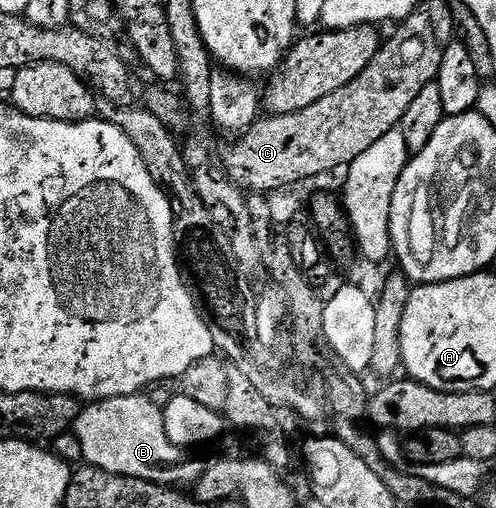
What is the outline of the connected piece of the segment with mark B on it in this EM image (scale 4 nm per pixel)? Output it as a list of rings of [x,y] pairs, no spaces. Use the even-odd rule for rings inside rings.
[[[144,395],[113,397],[87,404],[74,420],[73,432],[78,436],[83,451],[82,461],[87,466],[103,469],[116,475],[151,481],[163,487],[193,486],[204,472],[204,465],[189,461],[187,454],[171,445],[157,424],[150,425],[150,414],[155,407]]]

